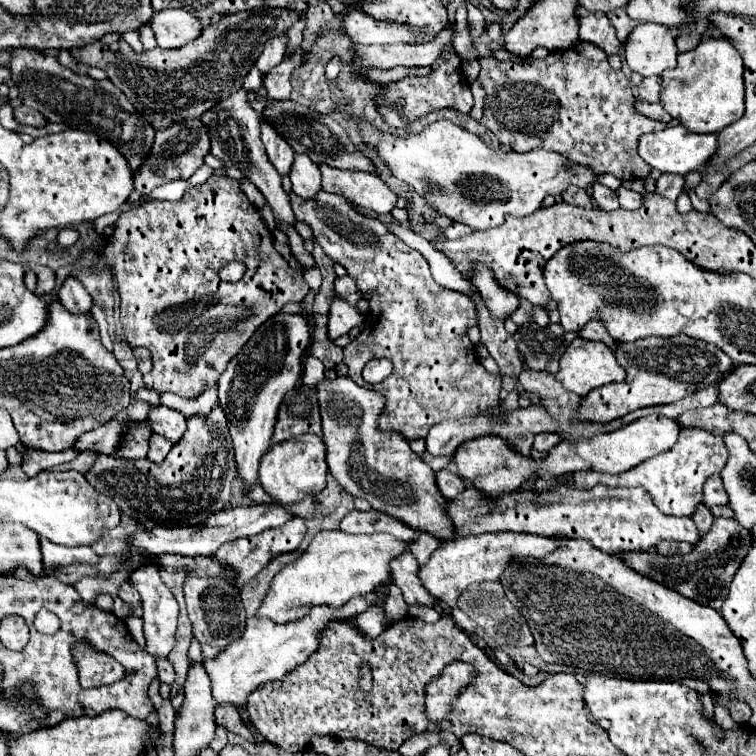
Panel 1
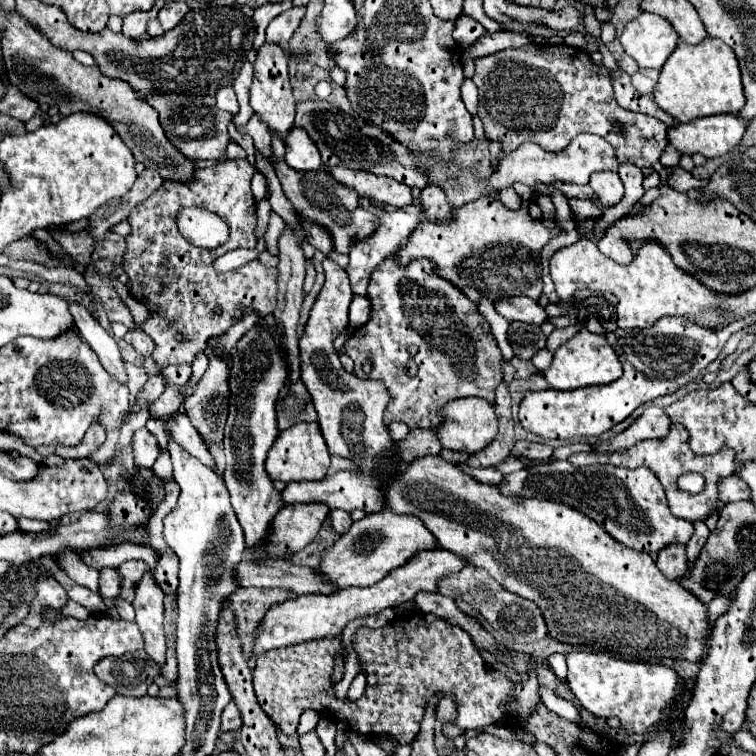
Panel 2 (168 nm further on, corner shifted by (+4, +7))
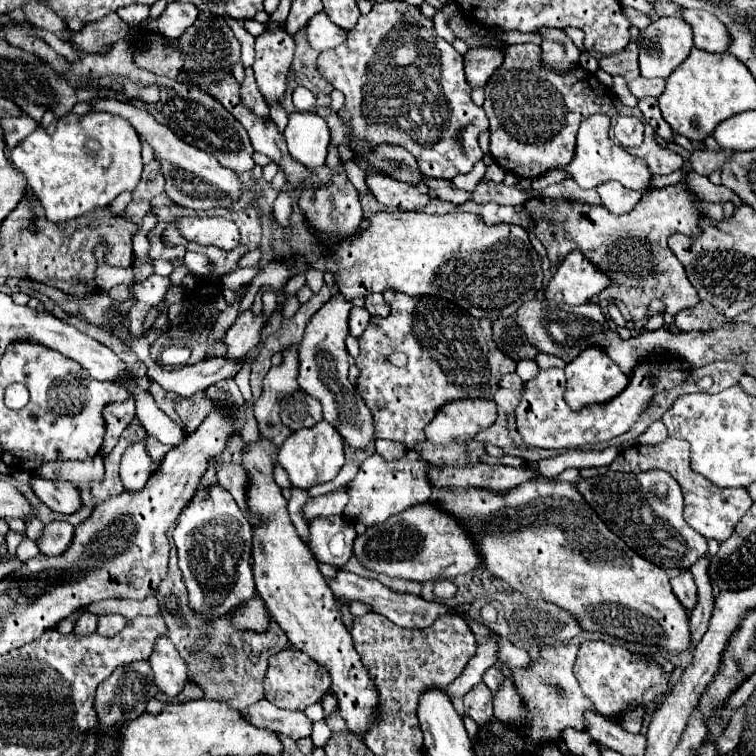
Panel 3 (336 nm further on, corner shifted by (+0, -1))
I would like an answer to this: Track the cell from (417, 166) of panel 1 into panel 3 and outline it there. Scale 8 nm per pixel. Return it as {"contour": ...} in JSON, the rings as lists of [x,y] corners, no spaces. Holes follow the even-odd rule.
{"contour":[[[591,115],[589,119],[585,119],[585,123],[581,123],[577,133],[577,147],[575,147],[573,161],[559,169],[565,171],[567,177],[573,179],[581,189],[595,189],[599,183],[615,179],[629,189],[647,193],[651,175],[649,171],[645,171],[645,163],[641,163],[641,159],[637,157],[631,157],[621,145],[615,145],[609,139],[607,131],[609,131],[609,119],[605,119],[605,115]]]}

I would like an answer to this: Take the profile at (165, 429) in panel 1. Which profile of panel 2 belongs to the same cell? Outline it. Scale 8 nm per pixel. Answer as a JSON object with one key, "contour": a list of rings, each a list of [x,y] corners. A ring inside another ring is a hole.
{"contour":[[[175,415],[171,421],[167,421],[167,425],[169,425],[169,429],[171,429],[171,433],[173,433],[173,437],[175,437],[175,441],[179,445],[183,445],[201,463],[205,463],[207,467],[215,469],[213,455],[209,453],[203,437],[195,431],[195,427],[191,425],[191,421],[189,421],[187,415]]]}

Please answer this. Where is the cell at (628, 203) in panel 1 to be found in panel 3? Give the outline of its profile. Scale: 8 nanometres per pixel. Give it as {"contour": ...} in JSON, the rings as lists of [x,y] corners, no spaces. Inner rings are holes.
{"contour":[[[687,171],[683,177],[683,185],[693,191],[701,201],[707,203],[725,203],[725,201],[733,201],[735,207],[741,205],[741,201],[737,199],[737,195],[731,195],[731,191],[727,187],[721,185],[713,185],[707,177],[695,173],[695,171]]]}

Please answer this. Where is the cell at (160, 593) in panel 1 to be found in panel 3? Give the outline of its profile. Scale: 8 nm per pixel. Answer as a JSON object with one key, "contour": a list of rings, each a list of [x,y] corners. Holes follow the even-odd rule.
{"contour":[[[157,637],[149,663],[155,673],[157,687],[171,699],[175,699],[175,695],[183,689],[187,681],[187,665],[167,637]]]}

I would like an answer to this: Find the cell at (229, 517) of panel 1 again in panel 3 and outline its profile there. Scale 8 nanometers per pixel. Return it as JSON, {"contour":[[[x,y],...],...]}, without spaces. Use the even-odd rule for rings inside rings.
{"contour":[[[413,449],[395,461],[385,461],[381,459],[381,455],[373,453],[361,463],[355,479],[347,483],[349,503],[345,507],[345,517],[359,521],[363,525],[373,525],[383,523],[391,515],[397,515],[409,507],[429,501],[433,495],[433,487],[427,477],[427,471],[429,463]]]}

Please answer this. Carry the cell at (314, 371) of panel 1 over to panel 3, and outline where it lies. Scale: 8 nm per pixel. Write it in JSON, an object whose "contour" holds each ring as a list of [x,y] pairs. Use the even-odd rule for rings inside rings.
{"contour":[[[297,347],[281,351],[283,361],[277,367],[271,367],[263,379],[263,393],[255,403],[255,419],[263,437],[281,445],[291,433],[281,427],[279,421],[279,403],[287,393],[299,389],[297,385]]]}

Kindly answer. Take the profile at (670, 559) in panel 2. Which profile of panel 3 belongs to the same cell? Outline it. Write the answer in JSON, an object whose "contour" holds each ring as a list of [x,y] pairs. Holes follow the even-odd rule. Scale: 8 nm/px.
{"contour":[[[681,571],[681,575],[671,579],[671,587],[673,587],[673,593],[677,595],[677,599],[687,609],[693,609],[693,603],[697,603],[697,587],[693,583],[693,575],[689,575],[689,571]]]}

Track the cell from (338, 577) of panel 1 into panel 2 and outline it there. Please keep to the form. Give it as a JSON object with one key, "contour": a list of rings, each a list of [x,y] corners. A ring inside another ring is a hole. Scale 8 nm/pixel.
{"contour":[[[391,509],[365,515],[361,521],[355,521],[347,533],[339,537],[339,541],[323,555],[319,573],[333,581],[339,587],[359,585],[367,587],[381,581],[393,567],[401,567],[405,559],[417,555],[417,551],[429,551],[429,547],[439,547],[433,533],[427,531],[425,523],[413,515],[399,515]]]}

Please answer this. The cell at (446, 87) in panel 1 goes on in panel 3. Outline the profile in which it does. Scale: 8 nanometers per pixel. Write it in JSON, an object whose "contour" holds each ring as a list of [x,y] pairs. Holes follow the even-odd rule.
{"contour":[[[403,1],[375,3],[371,13],[359,17],[341,47],[319,55],[317,69],[345,95],[339,115],[353,127],[355,135],[361,135],[361,139],[371,145],[371,149],[379,143],[401,145],[415,155],[419,169],[425,175],[453,179],[455,175],[469,173],[475,163],[483,159],[477,135],[489,129],[489,121],[483,107],[477,107],[471,101],[471,85],[463,71],[461,53],[457,53],[451,43],[445,43],[445,39],[435,35],[433,21],[423,13],[417,19],[405,19],[401,5]]]}

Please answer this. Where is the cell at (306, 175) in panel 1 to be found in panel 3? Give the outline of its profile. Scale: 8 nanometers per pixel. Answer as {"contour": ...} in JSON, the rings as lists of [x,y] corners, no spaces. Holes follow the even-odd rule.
{"contour":[[[291,113],[283,131],[289,153],[307,169],[325,165],[329,147],[329,129],[317,113]]]}

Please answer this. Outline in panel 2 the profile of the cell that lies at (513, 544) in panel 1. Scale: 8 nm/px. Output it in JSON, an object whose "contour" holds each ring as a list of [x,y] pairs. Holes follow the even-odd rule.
{"contour":[[[445,549],[435,551],[421,551],[417,553],[407,565],[391,571],[385,579],[381,579],[375,585],[369,587],[345,587],[333,595],[303,595],[295,601],[285,601],[273,609],[267,611],[259,633],[255,637],[255,655],[261,655],[269,649],[289,647],[295,643],[303,643],[309,639],[321,639],[321,637],[339,637],[345,625],[357,617],[369,617],[375,615],[387,607],[397,607],[419,591],[435,591],[439,579],[457,573],[465,567],[465,559],[453,555]]]}

